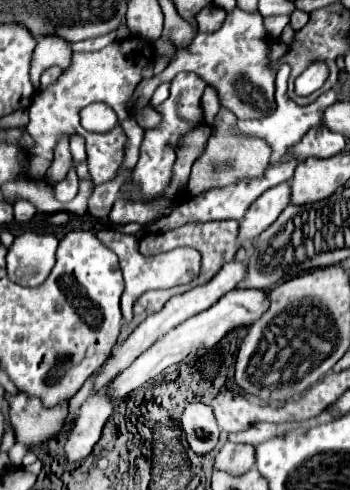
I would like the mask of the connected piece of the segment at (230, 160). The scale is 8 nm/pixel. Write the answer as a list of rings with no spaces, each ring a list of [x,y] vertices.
[[[222,108],[218,112],[216,122],[214,122],[214,132],[212,132],[202,156],[192,166],[188,188],[182,194],[182,198],[196,196],[212,186],[228,186],[240,178],[256,178],[266,170],[268,156],[270,156],[268,146],[264,142],[260,142],[258,138],[242,138],[242,136],[234,134],[234,122],[236,122],[236,116],[230,110]]]

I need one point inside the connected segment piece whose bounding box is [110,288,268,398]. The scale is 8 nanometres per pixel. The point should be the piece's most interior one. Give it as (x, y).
(240, 307)

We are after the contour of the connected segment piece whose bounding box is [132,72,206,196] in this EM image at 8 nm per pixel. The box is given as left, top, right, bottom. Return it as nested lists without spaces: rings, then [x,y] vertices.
[[[180,72],[170,82],[170,96],[168,96],[168,100],[164,100],[158,106],[158,112],[162,114],[162,122],[158,128],[146,130],[142,146],[140,146],[140,160],[132,172],[132,182],[140,186],[140,192],[144,196],[158,196],[168,186],[168,182],[172,178],[172,164],[176,160],[176,154],[174,154],[176,142],[190,128],[196,128],[202,122],[200,98],[202,98],[204,88],[206,88],[206,84],[192,72]]]

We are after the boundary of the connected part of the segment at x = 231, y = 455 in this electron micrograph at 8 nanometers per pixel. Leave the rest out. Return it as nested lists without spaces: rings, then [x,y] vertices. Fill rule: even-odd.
[[[226,442],[222,450],[216,454],[216,464],[218,470],[230,472],[230,474],[244,474],[254,466],[254,446],[250,444],[234,444]]]

